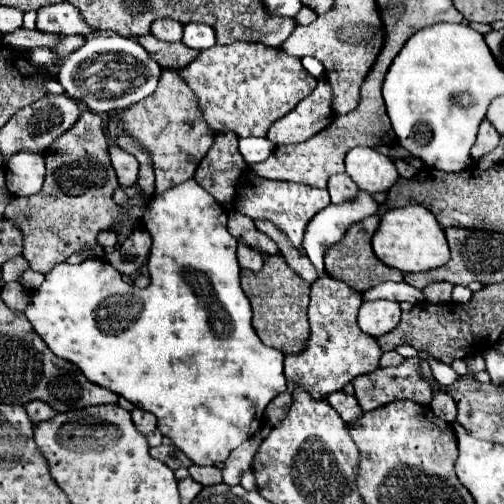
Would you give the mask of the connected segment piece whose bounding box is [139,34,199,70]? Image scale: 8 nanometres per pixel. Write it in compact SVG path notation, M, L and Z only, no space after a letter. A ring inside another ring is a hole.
M151 34L139 38L139 44L141 44L151 56L155 56L155 60L159 62L159 66L163 66L163 68L173 68L173 70L185 68L185 66L199 54L199 52L195 52L193 48L187 48L183 42L179 42L179 44L167 44L167 42L155 40L155 36L151 36Z

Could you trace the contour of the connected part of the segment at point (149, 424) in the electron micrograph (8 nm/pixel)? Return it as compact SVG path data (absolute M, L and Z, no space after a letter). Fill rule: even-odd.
M135 408L133 412L131 412L131 416L133 416L133 424L135 424L135 428L141 432L141 434L149 434L149 432L153 432L155 430L155 416L151 414L151 412L145 412L145 410L139 410L139 408Z

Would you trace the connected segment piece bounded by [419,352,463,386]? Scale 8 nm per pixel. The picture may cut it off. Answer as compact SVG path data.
M419 352L419 354L431 364L431 372L433 372L433 376L435 376L435 380L437 380L439 384L443 384L443 386L453 386L459 378L463 378L463 376L459 376L451 366L441 364L441 362L433 360L431 356L427 356L427 354L423 354L423 352Z

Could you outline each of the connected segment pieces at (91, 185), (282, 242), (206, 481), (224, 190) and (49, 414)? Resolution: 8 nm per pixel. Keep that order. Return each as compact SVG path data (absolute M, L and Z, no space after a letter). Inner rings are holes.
M85 108L77 122L55 138L43 156L47 174L41 192L29 198L11 198L3 214L5 220L13 220L23 234L23 256L29 268L45 274L85 246L91 248L95 256L103 258L105 252L97 244L97 234L117 224L133 228L141 218L141 208L121 208L113 202L113 192L119 188L119 182L109 162L105 122Z
M255 222L255 226L265 232L269 238L273 238L285 258L285 262L289 264L289 268L301 276L307 284L313 284L315 278L317 278L317 272L313 268L313 264L309 262L307 256L303 256L301 252L295 252L295 248L291 248L291 244L287 244L287 236L283 236L283 232L279 232L271 222Z
M193 464L193 466L189 468L189 476L191 476L195 482L203 484L203 486L213 486L213 484L223 482L223 480L221 480L221 470L215 468L215 466L197 466L197 464Z
M233 132L217 134L211 150L201 160L195 180L203 186L221 206L229 208L235 198L235 182L241 172L247 168L239 150L237 150L237 136Z
M33 400L31 404L25 404L25 410L27 410L27 416L31 418L33 424L39 424L43 420L51 420L55 416L55 412L51 408L47 408L47 404L43 404L39 400Z

